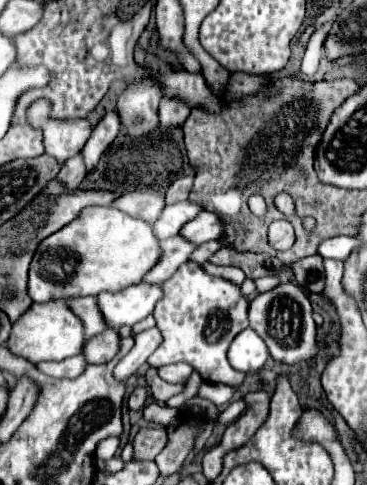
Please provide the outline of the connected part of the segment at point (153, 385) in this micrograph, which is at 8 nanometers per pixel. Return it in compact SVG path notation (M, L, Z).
M150 367L146 371L146 387L148 391L152 393L152 397L156 399L157 402L165 403L168 400L168 397L176 395L182 391L182 385L172 385L172 383L166 383L162 381L158 375L156 375L156 369Z

